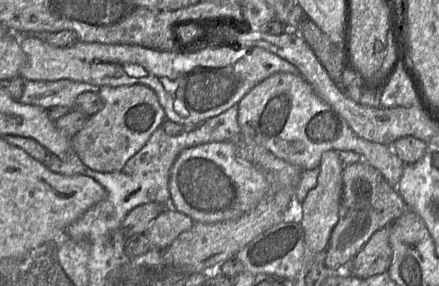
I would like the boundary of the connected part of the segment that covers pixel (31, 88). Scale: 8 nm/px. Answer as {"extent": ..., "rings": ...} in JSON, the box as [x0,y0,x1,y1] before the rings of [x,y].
{"extent":[18,79,99,110],"rings":[[[67,79],[57,81],[28,80],[24,82],[23,93],[18,101],[44,109],[63,106],[73,110],[74,102],[81,93],[98,93],[99,88],[96,85]]]}

